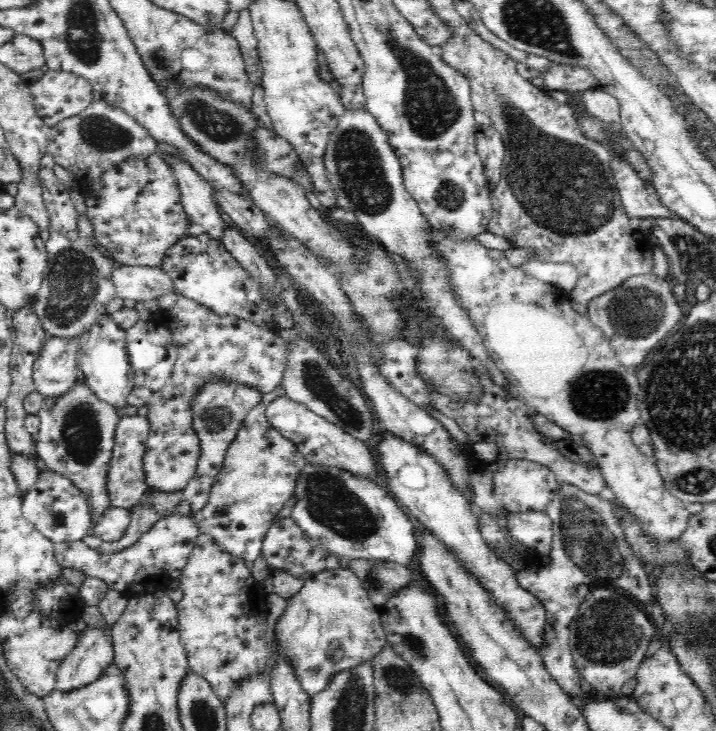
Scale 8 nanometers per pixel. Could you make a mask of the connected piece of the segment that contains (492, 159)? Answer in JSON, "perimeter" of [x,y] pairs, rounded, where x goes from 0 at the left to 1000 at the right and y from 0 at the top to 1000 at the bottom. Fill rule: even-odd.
{"perimeter":[[[663,152],[663,166],[666,209],[676,223],[682,256],[687,260],[700,246],[705,200],[698,181],[690,175],[689,164],[680,156]]]}

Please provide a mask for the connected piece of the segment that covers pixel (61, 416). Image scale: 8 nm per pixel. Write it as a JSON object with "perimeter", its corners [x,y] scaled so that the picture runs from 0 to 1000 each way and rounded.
{"perimeter":[[[108,520],[92,539],[63,543],[52,564],[57,575],[49,599],[52,625],[63,640],[96,654],[120,677],[127,698],[127,725],[155,692],[148,657],[158,624],[159,591],[168,575],[162,561],[161,555],[140,547],[119,521]]]}

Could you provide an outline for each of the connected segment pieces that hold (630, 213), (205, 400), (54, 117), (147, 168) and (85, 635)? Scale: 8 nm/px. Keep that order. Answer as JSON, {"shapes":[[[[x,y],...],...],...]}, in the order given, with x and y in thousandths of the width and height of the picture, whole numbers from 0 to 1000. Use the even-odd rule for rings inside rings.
{"shapes":[[[[858,209],[853,223],[874,294],[884,302],[897,298],[943,298],[944,294],[919,275],[911,252],[892,244],[885,228],[874,218]]],[[[310,516],[291,518],[271,540],[267,550],[268,569],[271,569],[268,577],[279,601],[281,621],[274,648],[254,670],[256,681],[264,687],[268,703],[277,703],[291,689],[299,657],[310,643],[316,617],[330,599],[332,587],[338,583],[348,561],[365,551],[366,540],[360,532],[352,528],[318,521]]],[[[61,94],[60,104],[39,116],[52,157],[70,174],[112,156],[131,138],[128,116],[103,100]]],[[[221,207],[207,216],[179,216],[170,224],[148,233],[131,249],[117,248],[110,259],[120,272],[120,295],[131,309],[134,335],[158,357],[176,364],[225,364],[232,345],[254,324],[265,321],[267,302],[253,276],[249,248]]],[[[137,855],[123,856],[119,863],[109,866],[109,878],[101,892],[84,907],[80,921],[78,944],[84,947],[101,947],[137,930],[148,918],[148,914],[159,906],[161,892],[158,877],[152,877],[148,866],[138,860]]]]}

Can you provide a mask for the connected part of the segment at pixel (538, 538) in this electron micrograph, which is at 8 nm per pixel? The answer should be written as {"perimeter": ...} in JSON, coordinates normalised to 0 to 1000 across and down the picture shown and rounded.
{"perimeter":[[[761,700],[712,702],[707,722],[712,733],[736,747],[737,755],[767,761],[772,739],[772,711]]]}

